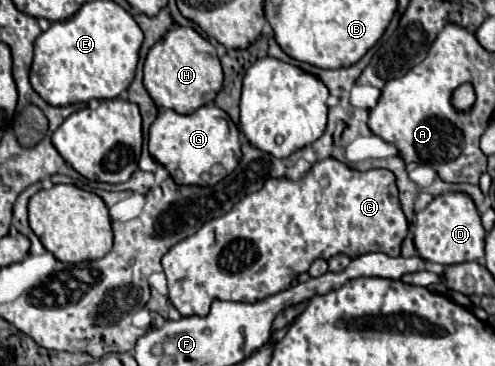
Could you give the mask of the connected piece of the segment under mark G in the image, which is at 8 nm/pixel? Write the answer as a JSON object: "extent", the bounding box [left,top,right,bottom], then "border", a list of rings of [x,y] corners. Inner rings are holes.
{"extent":[149,105,241,185],"border":[[[203,105],[189,115],[163,109],[149,129],[149,153],[181,185],[216,185],[241,159],[239,129],[217,105]]]}

